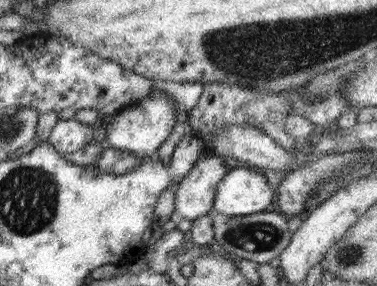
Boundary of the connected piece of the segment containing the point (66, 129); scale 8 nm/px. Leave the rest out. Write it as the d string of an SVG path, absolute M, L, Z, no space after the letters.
M76 118L58 119L58 123L46 140L62 156L64 153L75 153L94 140L95 127L82 124Z

